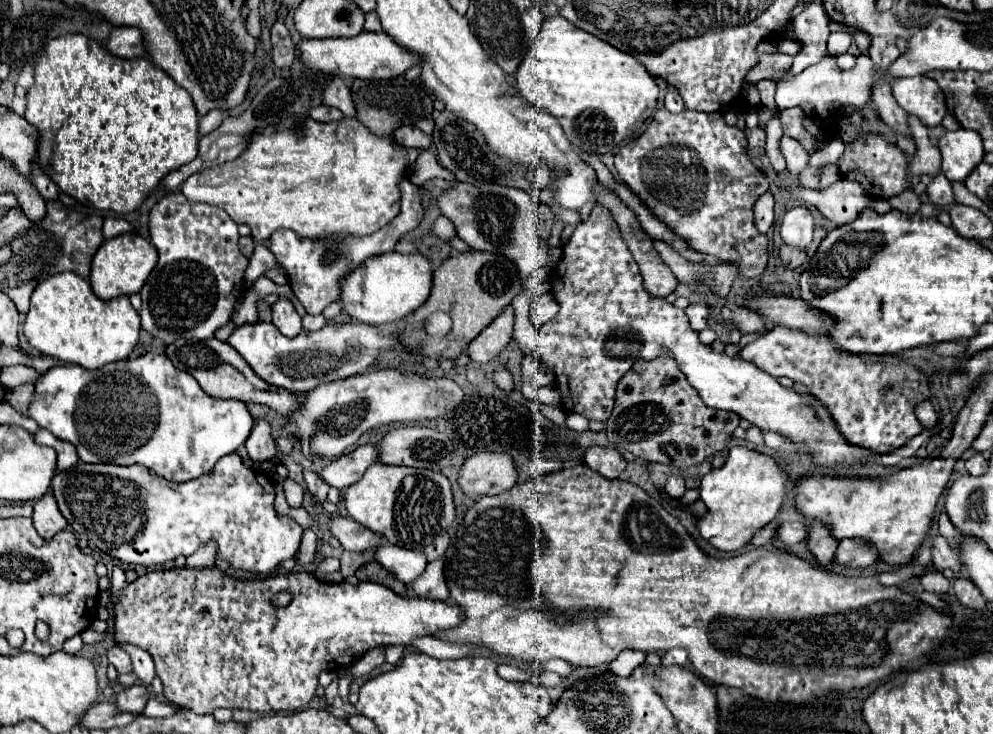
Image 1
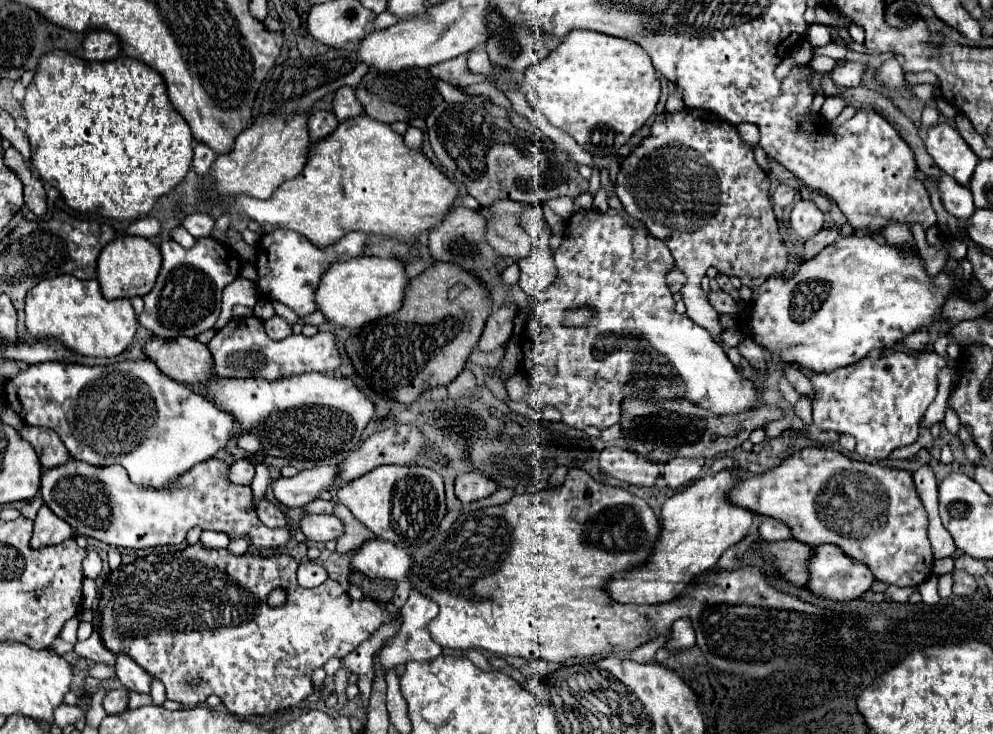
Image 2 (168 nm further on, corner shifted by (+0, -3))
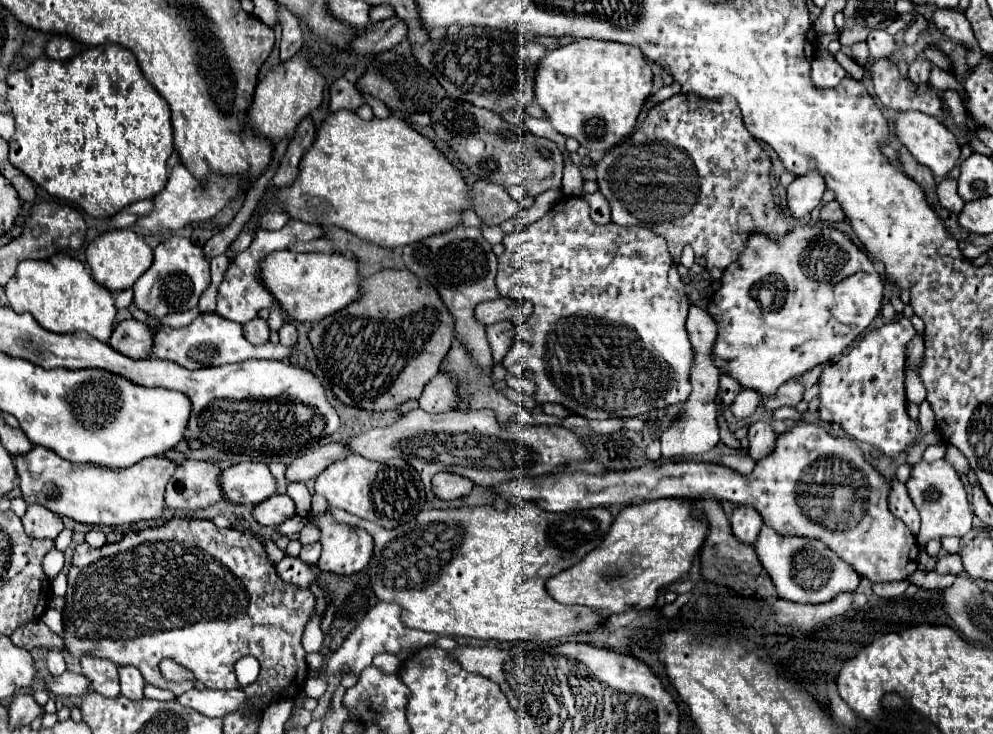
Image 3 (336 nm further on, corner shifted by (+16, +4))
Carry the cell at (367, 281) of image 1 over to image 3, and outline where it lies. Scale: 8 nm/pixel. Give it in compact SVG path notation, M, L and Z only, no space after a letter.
M276 252L262 262L262 282L280 302L282 310L300 322L320 322L322 318L342 310L350 302L362 296L362 276L358 260L342 254L300 254L300 252Z

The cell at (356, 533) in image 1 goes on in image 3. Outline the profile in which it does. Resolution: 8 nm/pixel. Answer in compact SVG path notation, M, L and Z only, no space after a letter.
M274 494L272 498L268 498L268 502L260 502L254 508L254 518L262 526L272 526L272 528L278 528L282 522L294 518L296 514L298 514L296 506L292 498L286 494Z

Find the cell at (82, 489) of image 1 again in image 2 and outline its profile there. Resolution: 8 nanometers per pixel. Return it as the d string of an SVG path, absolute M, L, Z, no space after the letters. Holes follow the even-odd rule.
M70 459L64 465L46 469L40 483L44 503L64 519L76 533L94 537L114 547L148 549L158 545L180 545L186 533L200 525L202 529L224 531L230 539L240 535L250 537L250 545L258 551L284 547L290 539L288 529L270 529L260 523L252 505L250 487L232 485L226 477L228 463L210 459L194 469L188 469L176 485L168 489L148 489L132 485L120 465L94 467L84 461ZM104 499L108 505L108 517L104 523Z

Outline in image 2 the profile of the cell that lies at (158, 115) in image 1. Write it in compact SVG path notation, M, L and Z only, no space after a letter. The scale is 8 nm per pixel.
M66 51L46 53L38 63L38 69L36 69L36 75L34 75L32 83L26 89L22 107L24 107L24 117L28 121L26 135L30 139L30 149L32 149L32 167L40 173L40 177L46 183L50 183L52 187L56 187L62 193L68 207L76 209L80 213L92 213L92 215L98 213L98 215L104 215L104 217L116 219L116 221L138 219L146 215L162 195L172 191L184 179L186 171L190 169L192 143L194 143L190 127L184 121L184 117L172 107L162 77L154 69L150 69L150 67L146 67L146 65L142 65L138 61L120 57L120 59L112 59L112 61L104 61L104 63L86 63L84 59L74 57L74 55L66 53Z

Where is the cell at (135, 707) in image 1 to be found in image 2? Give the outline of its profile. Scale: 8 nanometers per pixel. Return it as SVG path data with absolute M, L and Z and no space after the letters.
M112 689L112 691L108 691L106 697L102 699L102 707L106 709L108 715L122 713L124 709L128 709L128 691L126 689Z

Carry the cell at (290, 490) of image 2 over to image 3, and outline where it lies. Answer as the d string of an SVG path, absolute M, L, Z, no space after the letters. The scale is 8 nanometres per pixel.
M240 462L236 466L230 466L224 470L220 484L224 486L224 494L228 494L226 500L236 502L236 504L258 504L268 500L270 496L276 494L276 478L272 476L272 472L268 470L266 464L258 464L258 462Z

